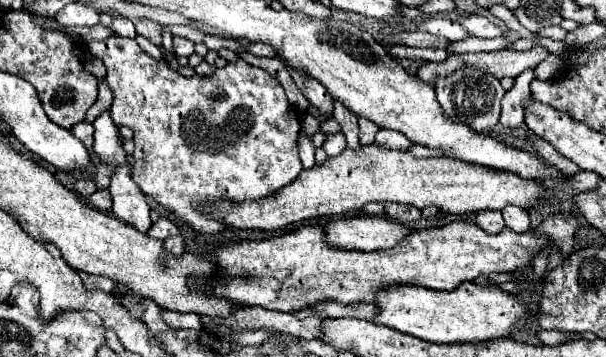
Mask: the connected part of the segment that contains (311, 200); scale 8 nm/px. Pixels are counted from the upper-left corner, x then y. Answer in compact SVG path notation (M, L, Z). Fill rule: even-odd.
M368 145L356 151L344 149L340 155L328 157L322 165L304 169L294 183L264 199L248 203L218 203L208 211L234 229L276 231L304 219L342 217L350 211L358 211L370 201L394 201L414 205L418 209L436 205L446 213L464 215L482 209L502 209L504 205L530 209L542 195L544 189L540 183L520 179L510 171L492 171L490 167L476 167L474 163L448 157L416 159L406 151Z

